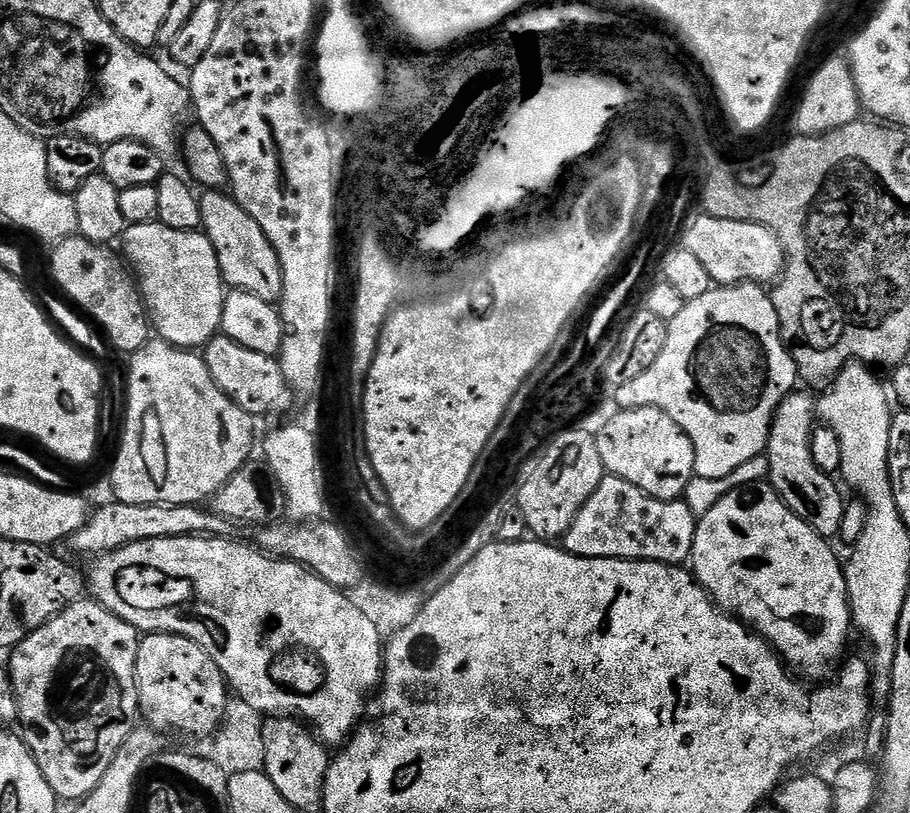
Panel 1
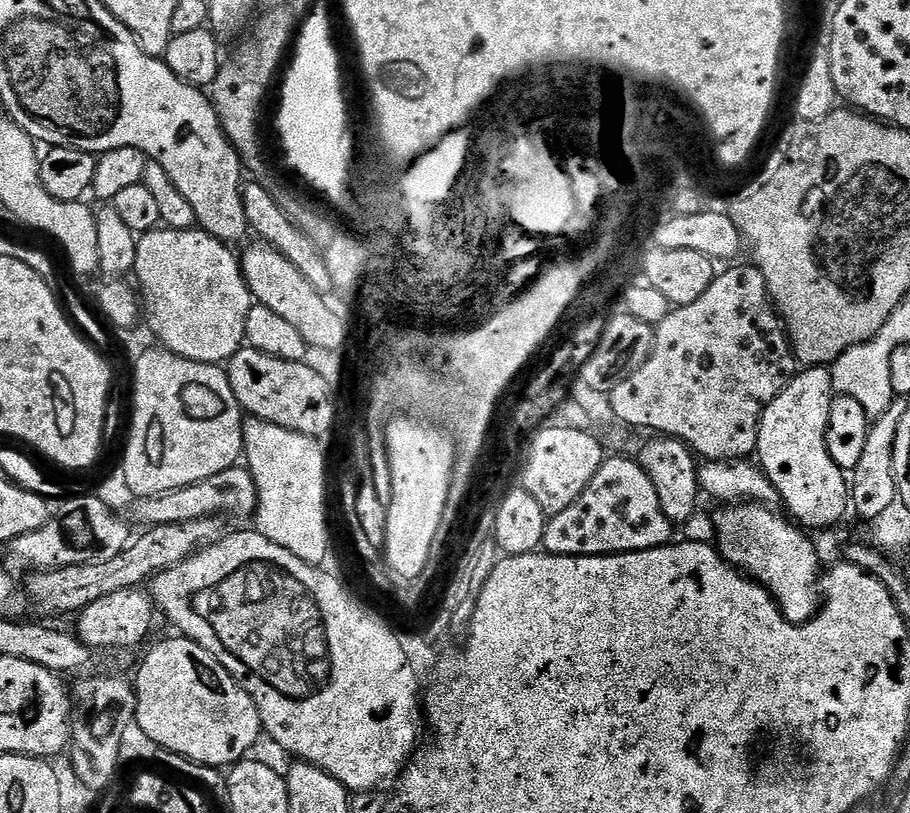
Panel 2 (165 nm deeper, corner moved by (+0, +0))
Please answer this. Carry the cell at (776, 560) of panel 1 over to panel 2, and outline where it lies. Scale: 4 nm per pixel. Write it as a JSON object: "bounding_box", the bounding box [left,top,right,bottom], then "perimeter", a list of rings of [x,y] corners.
{"bounding_box":[715,503,822,624],"perimeter":[[[735,503],[721,507],[720,513],[715,513],[716,524],[715,547],[720,557],[727,564],[731,564],[740,572],[743,572],[749,580],[767,588],[780,607],[780,612],[791,624],[805,624],[813,616],[819,613],[822,607],[822,567],[820,568],[820,556],[812,545],[812,540],[807,531],[801,530],[791,519],[779,516],[777,509],[761,503]]]}

